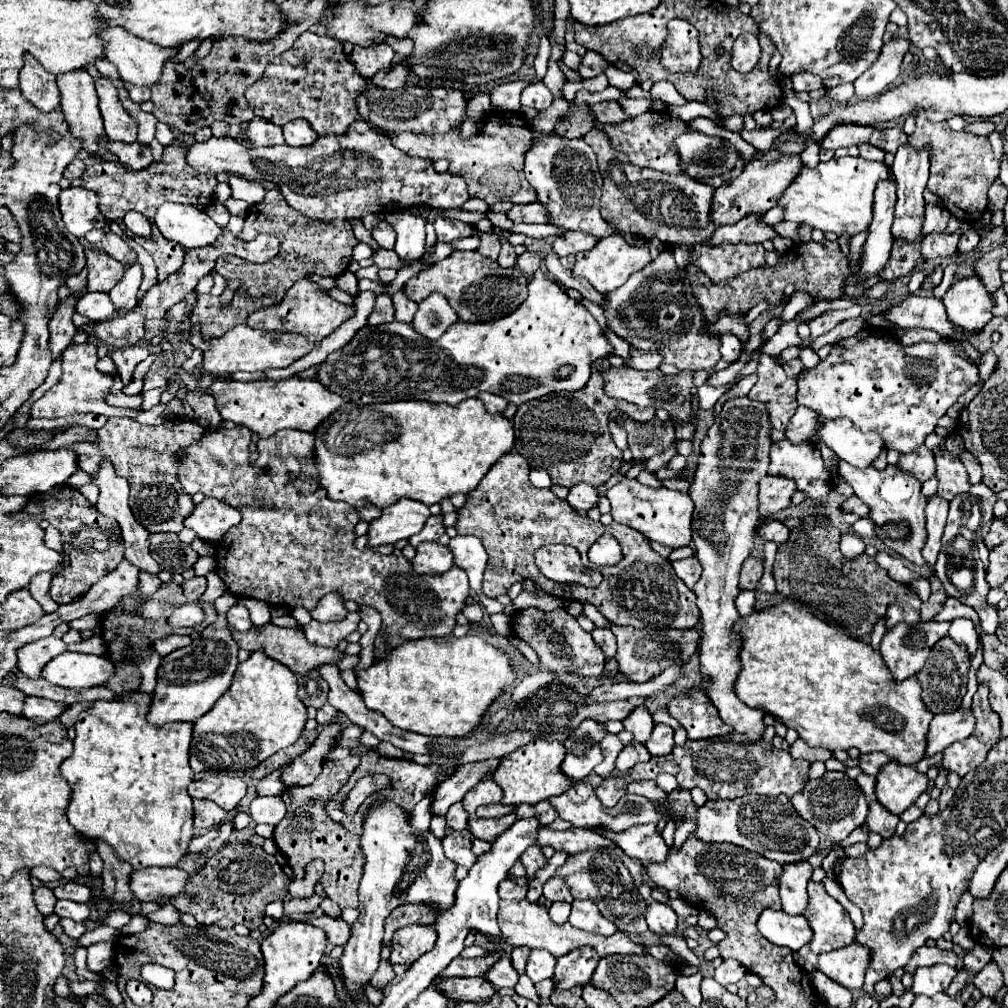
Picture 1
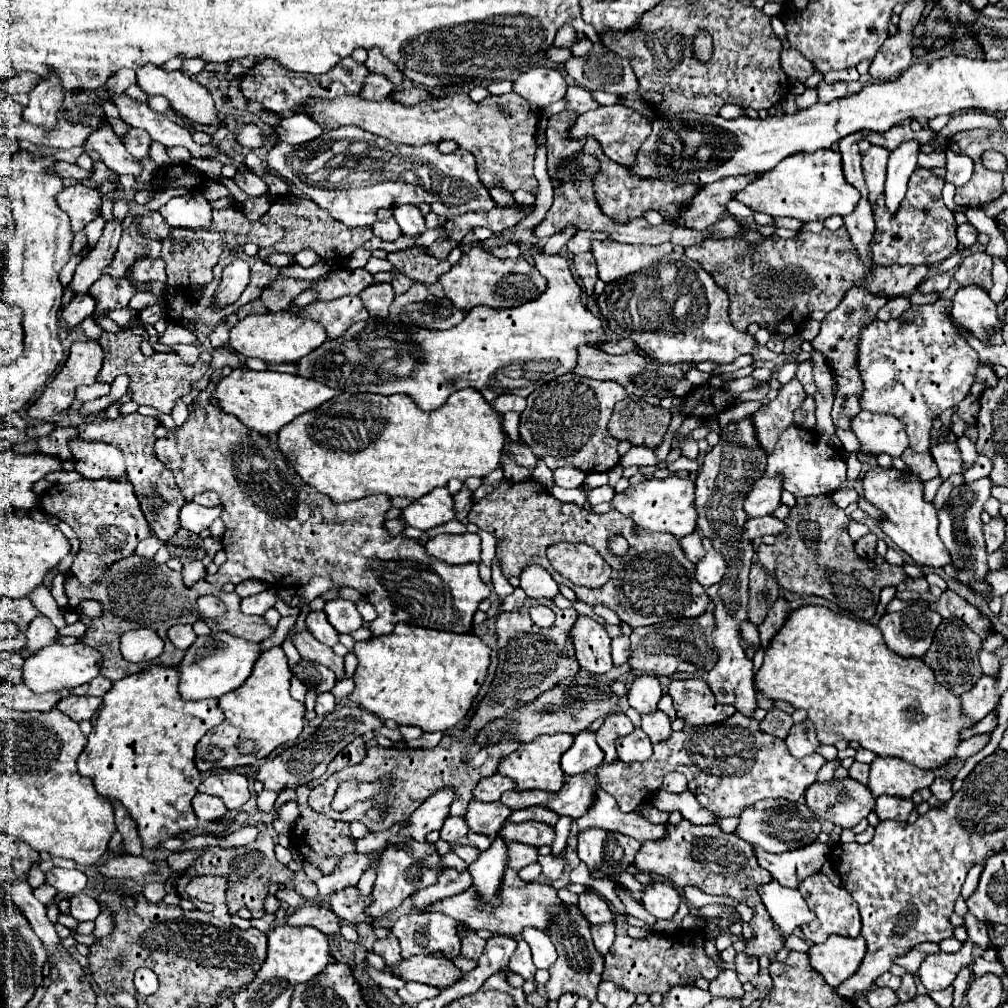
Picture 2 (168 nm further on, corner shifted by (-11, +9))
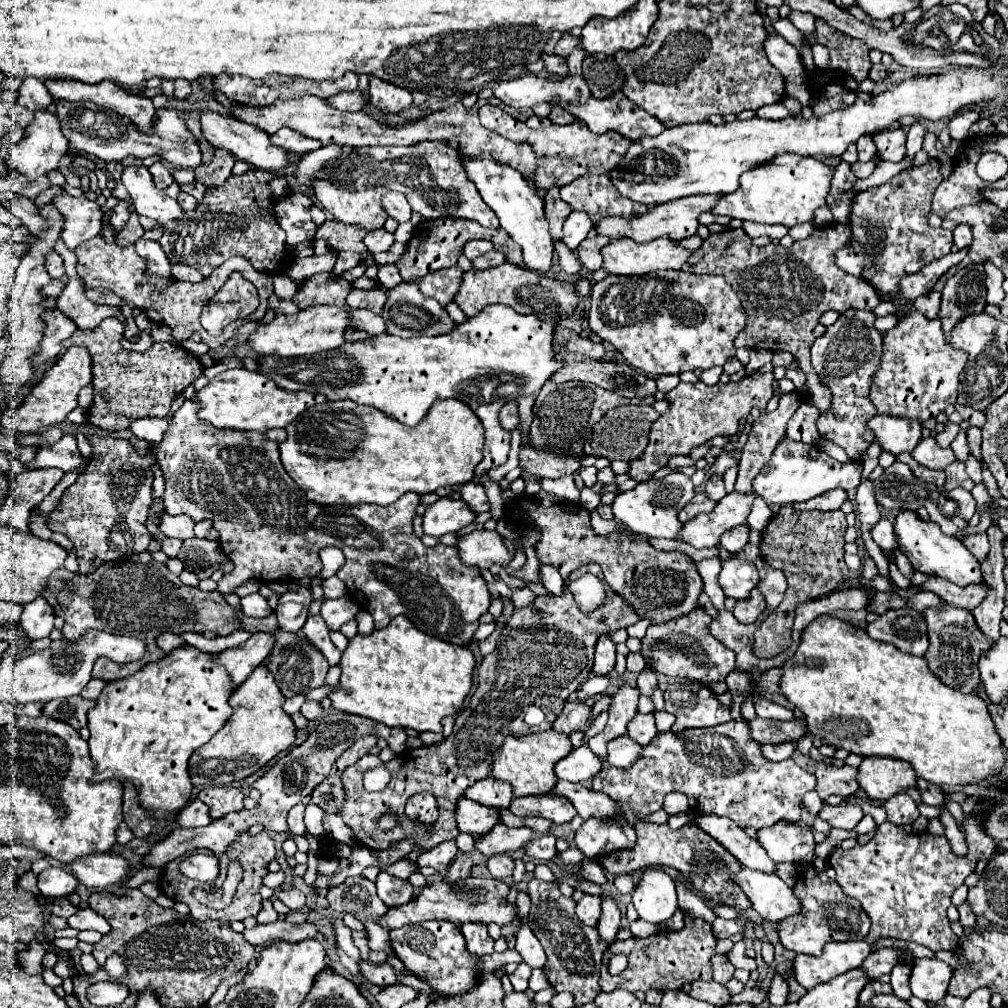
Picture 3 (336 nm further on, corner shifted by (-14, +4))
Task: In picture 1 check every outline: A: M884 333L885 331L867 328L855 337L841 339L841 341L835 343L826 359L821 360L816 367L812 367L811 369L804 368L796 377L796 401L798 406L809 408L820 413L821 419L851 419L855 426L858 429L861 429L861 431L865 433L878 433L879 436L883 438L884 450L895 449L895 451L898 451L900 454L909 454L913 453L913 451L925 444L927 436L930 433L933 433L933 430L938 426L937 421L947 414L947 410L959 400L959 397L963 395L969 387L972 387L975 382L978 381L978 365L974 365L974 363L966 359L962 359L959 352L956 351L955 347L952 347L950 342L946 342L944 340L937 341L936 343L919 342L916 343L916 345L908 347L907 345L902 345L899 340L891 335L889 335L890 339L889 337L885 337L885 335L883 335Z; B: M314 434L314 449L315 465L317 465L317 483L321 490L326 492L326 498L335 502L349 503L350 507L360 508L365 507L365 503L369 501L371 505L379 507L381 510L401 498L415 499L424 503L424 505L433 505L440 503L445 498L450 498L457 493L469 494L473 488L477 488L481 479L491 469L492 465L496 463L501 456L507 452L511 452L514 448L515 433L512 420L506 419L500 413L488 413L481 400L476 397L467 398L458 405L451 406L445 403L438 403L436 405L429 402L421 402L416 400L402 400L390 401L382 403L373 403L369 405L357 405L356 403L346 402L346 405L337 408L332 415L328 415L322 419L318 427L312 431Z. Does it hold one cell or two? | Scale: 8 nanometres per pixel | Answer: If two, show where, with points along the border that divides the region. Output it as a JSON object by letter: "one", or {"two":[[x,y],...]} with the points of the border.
{"A":"one","B":"one"}

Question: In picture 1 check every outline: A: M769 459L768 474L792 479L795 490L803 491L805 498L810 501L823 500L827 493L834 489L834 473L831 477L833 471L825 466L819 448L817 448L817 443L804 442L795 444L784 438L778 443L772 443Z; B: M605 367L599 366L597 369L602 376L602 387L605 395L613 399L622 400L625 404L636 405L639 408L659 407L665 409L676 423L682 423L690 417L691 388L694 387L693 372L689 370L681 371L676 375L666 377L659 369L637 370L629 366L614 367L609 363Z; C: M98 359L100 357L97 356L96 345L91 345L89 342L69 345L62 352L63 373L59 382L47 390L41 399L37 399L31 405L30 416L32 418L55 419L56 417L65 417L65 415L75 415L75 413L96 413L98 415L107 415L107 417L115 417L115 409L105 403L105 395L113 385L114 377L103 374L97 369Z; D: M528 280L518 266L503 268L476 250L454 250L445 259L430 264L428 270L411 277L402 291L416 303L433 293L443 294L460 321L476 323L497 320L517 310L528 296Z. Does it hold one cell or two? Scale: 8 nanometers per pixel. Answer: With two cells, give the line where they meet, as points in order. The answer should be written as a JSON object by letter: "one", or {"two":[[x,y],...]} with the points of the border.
{"A":"one","B":"one","C":"one","D":"one"}

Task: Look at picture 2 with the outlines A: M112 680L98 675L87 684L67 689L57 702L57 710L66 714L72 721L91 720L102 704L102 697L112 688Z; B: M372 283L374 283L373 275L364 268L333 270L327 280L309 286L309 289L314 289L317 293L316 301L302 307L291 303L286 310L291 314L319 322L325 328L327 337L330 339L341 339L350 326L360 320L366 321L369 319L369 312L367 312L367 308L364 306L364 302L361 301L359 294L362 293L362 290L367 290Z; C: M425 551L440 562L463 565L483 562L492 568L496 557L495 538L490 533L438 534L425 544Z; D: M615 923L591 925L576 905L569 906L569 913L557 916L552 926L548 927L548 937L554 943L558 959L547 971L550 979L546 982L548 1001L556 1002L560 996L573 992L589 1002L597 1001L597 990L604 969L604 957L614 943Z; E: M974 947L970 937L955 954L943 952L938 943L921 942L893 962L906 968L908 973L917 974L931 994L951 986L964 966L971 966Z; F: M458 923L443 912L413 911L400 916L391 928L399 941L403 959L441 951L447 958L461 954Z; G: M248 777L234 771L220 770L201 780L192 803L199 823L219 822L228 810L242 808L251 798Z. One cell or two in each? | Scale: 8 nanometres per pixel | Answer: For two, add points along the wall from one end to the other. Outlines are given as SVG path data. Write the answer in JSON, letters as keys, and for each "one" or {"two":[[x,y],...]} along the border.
{"A":{"two":[[66,694],[84,695],[101,697]]},"B":{"two":[[358,295],[347,294],[330,300],[316,300]]},"C":{"two":[[479,533],[480,547],[481,560]]},"D":{"two":[[591,925],[590,934],[593,947],[603,957]]},"E":{"two":[[942,952],[929,954],[920,963],[916,971],[917,973]]},"F":"one","G":{"two":[[199,792],[216,795],[228,809]]}}

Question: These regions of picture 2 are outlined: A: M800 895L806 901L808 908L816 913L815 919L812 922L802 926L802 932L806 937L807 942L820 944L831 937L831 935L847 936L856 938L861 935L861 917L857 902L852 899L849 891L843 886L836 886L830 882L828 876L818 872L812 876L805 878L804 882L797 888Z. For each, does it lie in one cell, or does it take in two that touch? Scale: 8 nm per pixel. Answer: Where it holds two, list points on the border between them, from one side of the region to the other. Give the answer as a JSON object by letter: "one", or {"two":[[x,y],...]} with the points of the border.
{"A":"one"}

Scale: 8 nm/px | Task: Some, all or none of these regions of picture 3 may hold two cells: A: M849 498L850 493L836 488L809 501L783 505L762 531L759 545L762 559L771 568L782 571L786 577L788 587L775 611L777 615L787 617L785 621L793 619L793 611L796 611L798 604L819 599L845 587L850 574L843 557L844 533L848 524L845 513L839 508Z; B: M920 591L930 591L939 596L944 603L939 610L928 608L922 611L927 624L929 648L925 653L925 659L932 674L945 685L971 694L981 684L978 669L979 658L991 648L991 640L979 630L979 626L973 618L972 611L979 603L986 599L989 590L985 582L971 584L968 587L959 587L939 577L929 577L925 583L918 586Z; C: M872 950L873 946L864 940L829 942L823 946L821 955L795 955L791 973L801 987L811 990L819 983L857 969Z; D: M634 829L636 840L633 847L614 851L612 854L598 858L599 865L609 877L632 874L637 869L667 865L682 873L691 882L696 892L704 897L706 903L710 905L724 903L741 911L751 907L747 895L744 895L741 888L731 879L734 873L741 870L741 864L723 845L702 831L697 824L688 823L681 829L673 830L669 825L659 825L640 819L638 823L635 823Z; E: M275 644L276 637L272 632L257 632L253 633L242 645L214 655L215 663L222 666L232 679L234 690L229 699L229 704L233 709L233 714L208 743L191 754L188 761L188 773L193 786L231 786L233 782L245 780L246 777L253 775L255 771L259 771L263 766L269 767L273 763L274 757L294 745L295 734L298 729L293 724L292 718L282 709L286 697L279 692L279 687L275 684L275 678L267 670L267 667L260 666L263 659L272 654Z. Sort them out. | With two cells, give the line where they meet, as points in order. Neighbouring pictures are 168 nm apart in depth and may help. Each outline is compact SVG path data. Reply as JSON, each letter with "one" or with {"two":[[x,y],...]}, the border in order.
{"A":{"two":[[792,504],[791,507],[795,511],[805,509],[824,511],[838,509]]},"B":{"two":[[944,602],[954,606],[966,607],[971,612]]},"C":"one","D":"one","E":{"two":[[259,666],[246,678],[234,688]]}}

